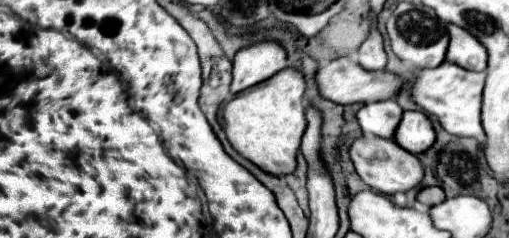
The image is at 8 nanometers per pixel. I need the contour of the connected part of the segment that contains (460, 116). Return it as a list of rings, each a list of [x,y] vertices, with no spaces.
[[[442,62],[438,68],[428,68],[428,70],[420,72],[420,76],[414,84],[414,90],[412,90],[412,98],[424,112],[434,114],[448,134],[472,136],[472,138],[484,142],[486,132],[484,132],[482,120],[480,120],[484,78],[486,78],[486,72],[470,72],[456,64]]]

